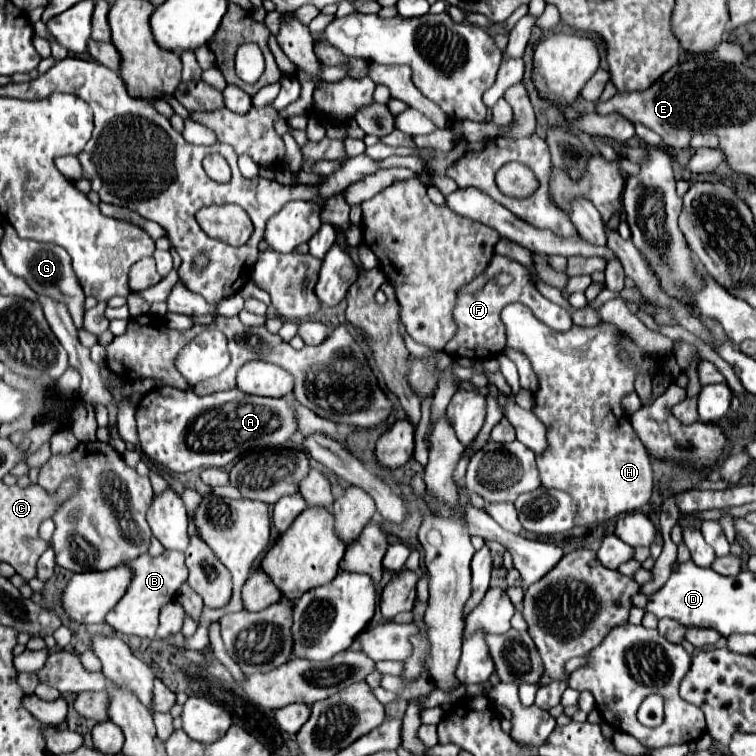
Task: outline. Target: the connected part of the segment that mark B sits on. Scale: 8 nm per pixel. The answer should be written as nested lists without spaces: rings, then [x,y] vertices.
[[[166,550],[164,554],[152,558],[150,554],[142,554],[136,560],[128,562],[134,570],[134,580],[124,594],[124,598],[114,606],[114,610],[108,612],[106,622],[122,634],[136,634],[144,638],[154,638],[158,628],[158,614],[160,608],[176,598],[176,592],[180,584],[188,578],[188,568],[184,564],[184,554],[176,550]]]

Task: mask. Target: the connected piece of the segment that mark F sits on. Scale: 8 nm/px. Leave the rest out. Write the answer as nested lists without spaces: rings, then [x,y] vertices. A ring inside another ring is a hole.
[[[496,254],[490,266],[484,270],[484,274],[480,274],[476,280],[472,280],[468,286],[460,290],[460,296],[454,308],[454,320],[458,322],[458,332],[444,346],[444,352],[452,358],[468,358],[472,362],[496,358],[498,354],[502,354],[506,348],[506,330],[504,330],[504,324],[500,322],[500,310],[512,302],[520,302],[528,306],[540,322],[544,322],[548,328],[556,332],[566,332],[572,328],[570,314],[558,304],[544,298],[536,290],[528,270],[520,262],[514,262],[506,256]]]

